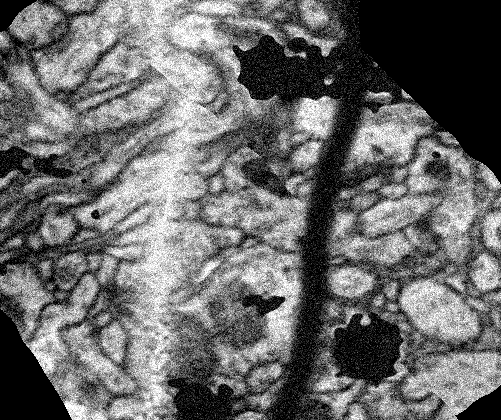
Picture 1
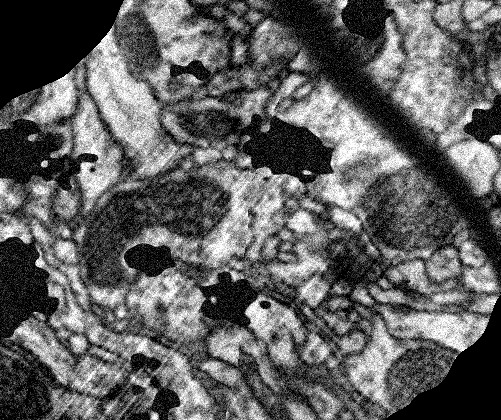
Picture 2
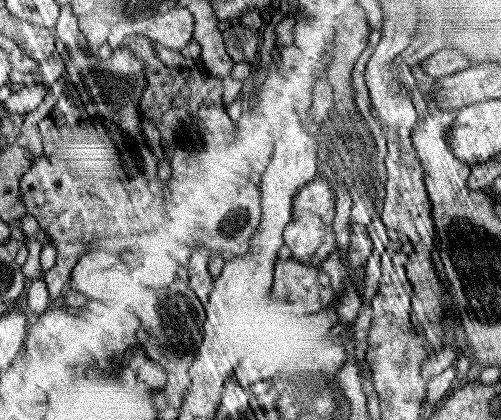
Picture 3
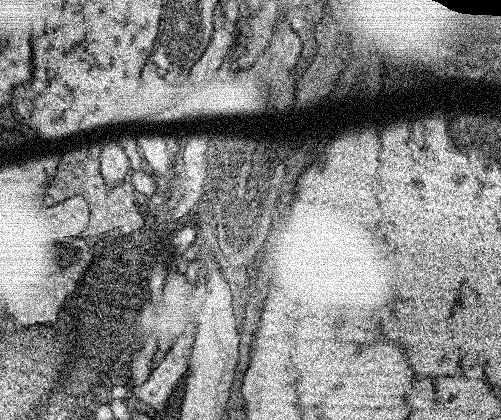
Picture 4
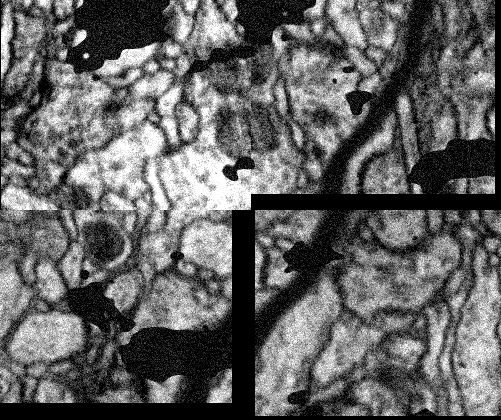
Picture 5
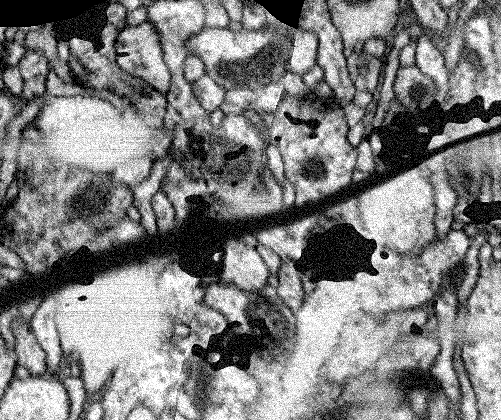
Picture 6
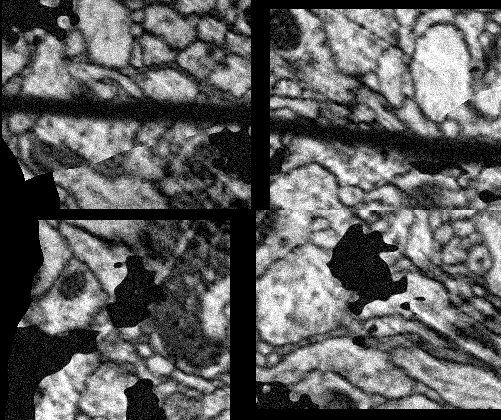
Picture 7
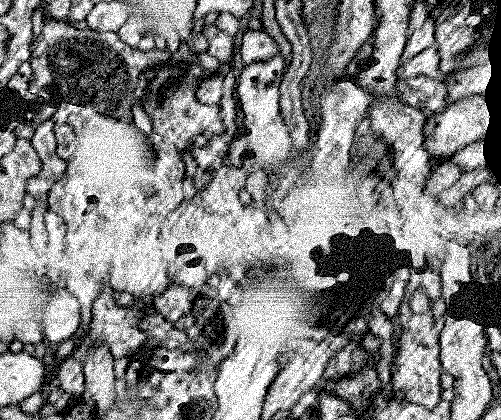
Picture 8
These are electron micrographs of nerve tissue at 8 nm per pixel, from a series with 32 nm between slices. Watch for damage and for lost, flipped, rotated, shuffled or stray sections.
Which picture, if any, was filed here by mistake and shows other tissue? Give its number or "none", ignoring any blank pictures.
4

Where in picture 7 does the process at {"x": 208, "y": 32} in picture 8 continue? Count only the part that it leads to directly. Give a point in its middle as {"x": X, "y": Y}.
{"x": 453, "y": 254}

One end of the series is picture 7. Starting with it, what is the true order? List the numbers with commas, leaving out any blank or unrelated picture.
7, 2, 8, 1, 5, 6, 3

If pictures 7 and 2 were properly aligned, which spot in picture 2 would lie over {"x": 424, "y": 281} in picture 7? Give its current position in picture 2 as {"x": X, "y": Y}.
{"x": 293, "y": 321}

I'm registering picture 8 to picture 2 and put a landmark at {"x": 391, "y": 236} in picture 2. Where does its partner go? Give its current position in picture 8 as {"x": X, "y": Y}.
{"x": 122, "y": 73}

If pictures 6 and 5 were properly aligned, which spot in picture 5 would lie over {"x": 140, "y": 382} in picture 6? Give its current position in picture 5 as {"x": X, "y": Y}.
{"x": 162, "y": 319}

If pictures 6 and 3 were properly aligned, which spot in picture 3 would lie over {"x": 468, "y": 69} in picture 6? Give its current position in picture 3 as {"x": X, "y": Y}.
{"x": 356, "y": 25}

